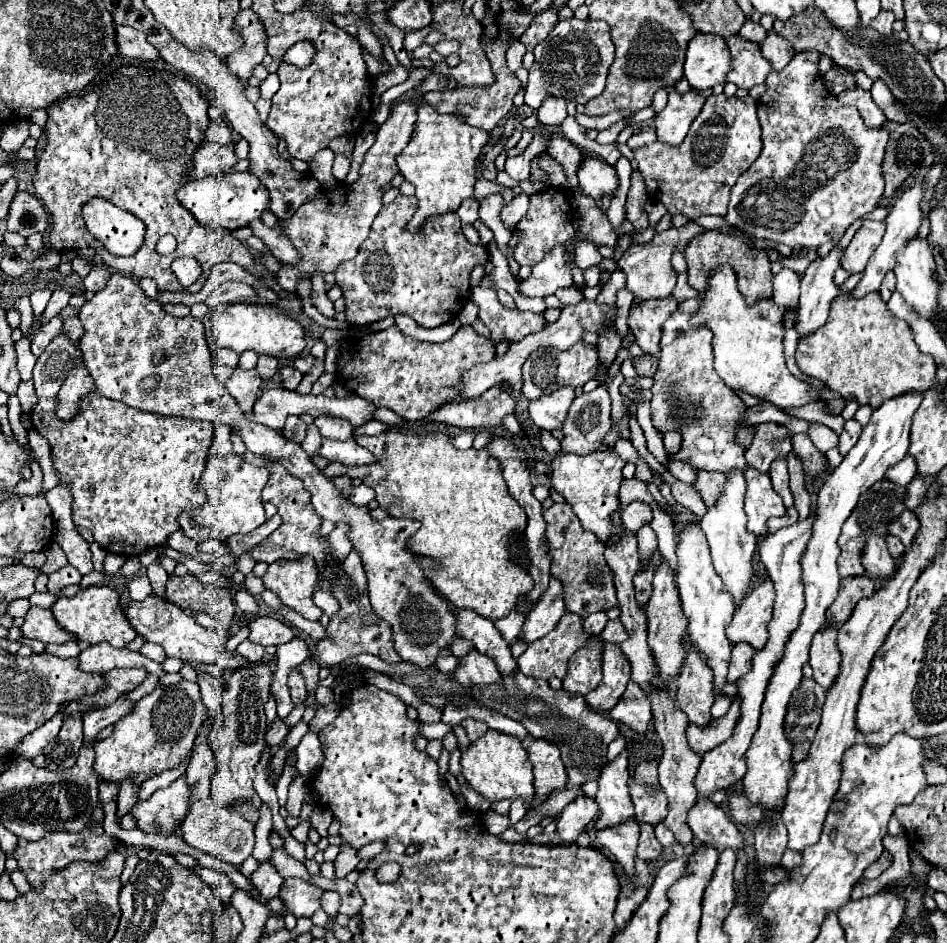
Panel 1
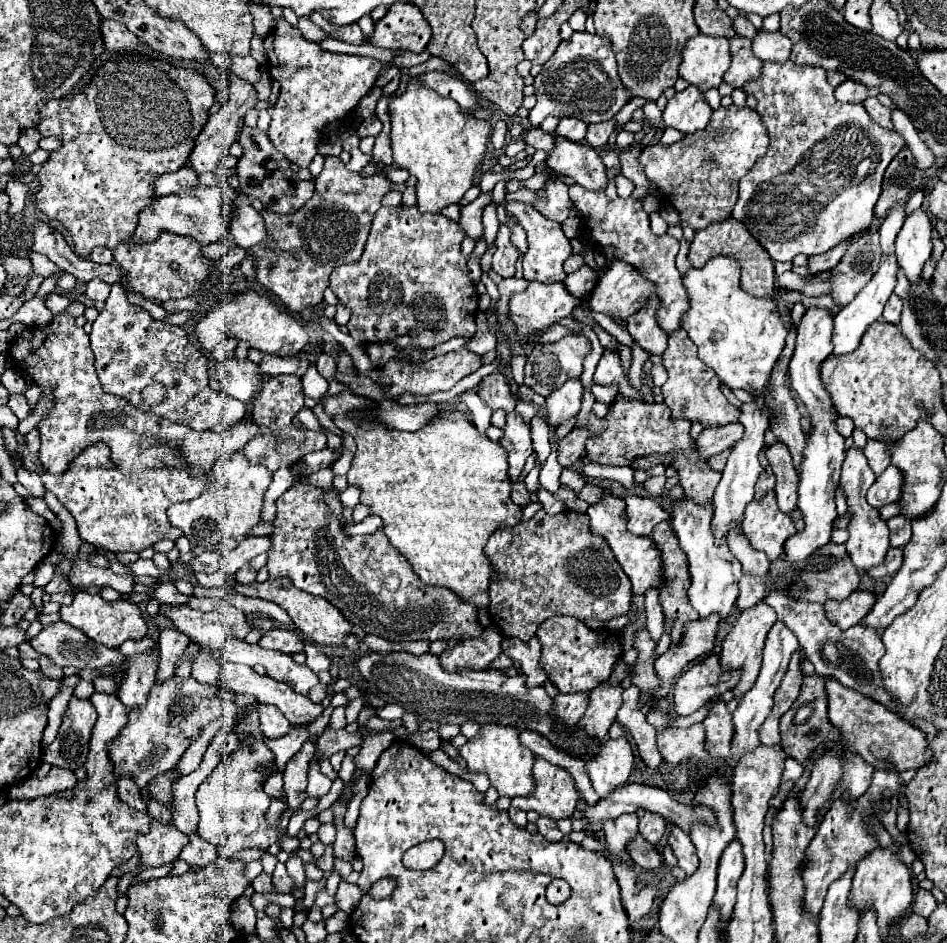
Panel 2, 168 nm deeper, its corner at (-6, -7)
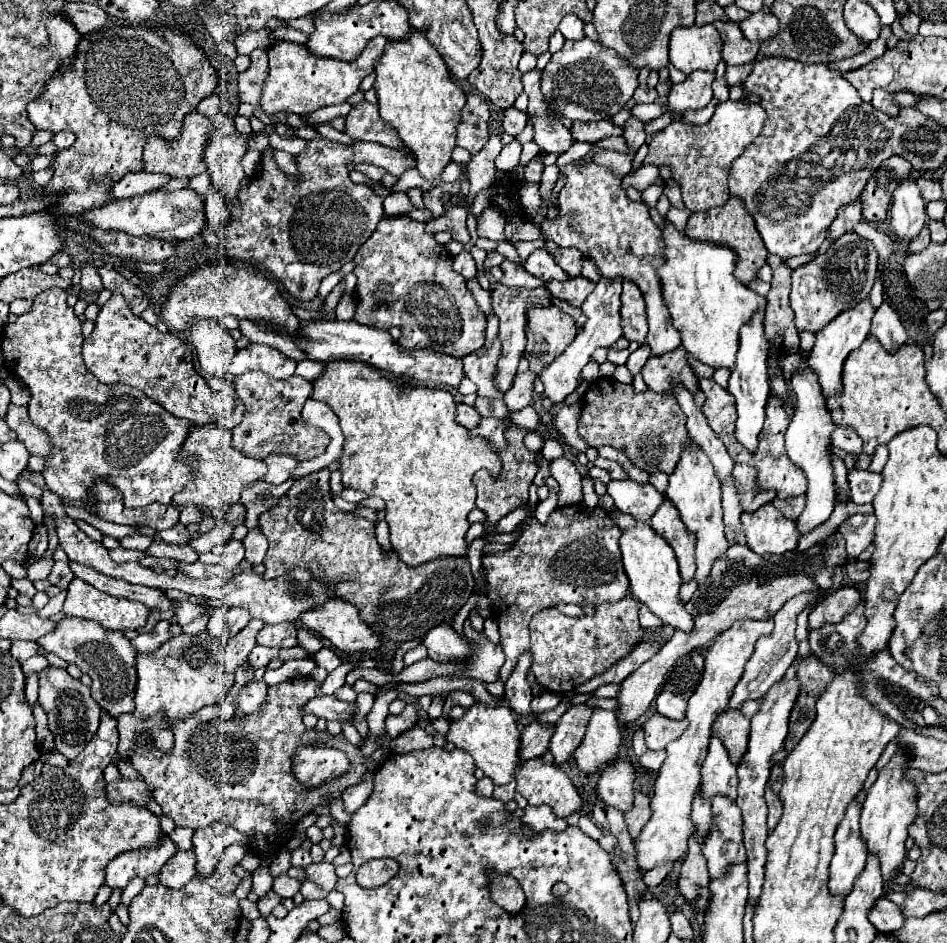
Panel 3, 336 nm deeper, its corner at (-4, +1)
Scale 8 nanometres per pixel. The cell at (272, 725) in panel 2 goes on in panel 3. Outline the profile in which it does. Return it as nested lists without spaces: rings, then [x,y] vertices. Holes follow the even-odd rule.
[[[252,680],[252,682],[248,682],[248,684],[240,690],[240,694],[238,694],[238,698],[236,698],[236,704],[238,704],[246,714],[260,712],[262,704],[264,704],[264,700],[266,700],[266,690],[268,690],[266,682],[256,682],[256,680]]]

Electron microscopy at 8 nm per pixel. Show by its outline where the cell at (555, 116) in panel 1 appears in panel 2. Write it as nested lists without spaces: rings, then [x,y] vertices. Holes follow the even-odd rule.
[[[562,118],[560,124],[558,124],[558,128],[556,128],[556,134],[564,136],[564,138],[568,138],[568,140],[572,140],[572,142],[580,142],[580,140],[584,140],[586,130],[588,130],[588,126],[582,124],[582,120]]]

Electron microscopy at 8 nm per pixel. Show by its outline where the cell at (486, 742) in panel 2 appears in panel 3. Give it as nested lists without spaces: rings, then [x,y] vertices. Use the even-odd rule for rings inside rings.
[[[476,702],[474,706],[468,708],[468,712],[462,718],[450,722],[446,740],[454,742],[460,750],[468,752],[474,758],[476,766],[488,778],[492,778],[496,786],[512,782],[522,764],[522,760],[520,760],[520,730],[518,730],[518,722],[508,704],[488,706],[484,702]]]

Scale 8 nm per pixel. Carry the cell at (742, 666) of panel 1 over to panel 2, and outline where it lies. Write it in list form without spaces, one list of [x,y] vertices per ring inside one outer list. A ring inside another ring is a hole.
[[[708,656],[706,660],[694,664],[688,672],[682,672],[674,686],[674,708],[676,716],[688,716],[694,710],[702,708],[714,696],[734,688],[740,672],[722,672],[718,666],[718,656]]]

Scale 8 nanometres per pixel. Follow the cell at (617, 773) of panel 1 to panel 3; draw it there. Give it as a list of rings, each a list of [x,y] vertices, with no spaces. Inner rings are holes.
[[[596,710],[588,722],[588,732],[582,744],[574,752],[578,770],[586,776],[600,774],[620,750],[622,726],[616,724],[616,714],[608,710]]]

